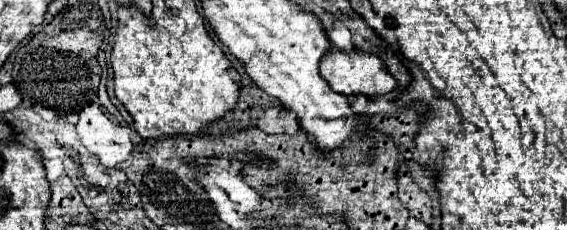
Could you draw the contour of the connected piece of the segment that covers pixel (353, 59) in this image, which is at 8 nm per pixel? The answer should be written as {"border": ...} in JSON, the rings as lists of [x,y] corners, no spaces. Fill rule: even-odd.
{"border":[[[330,50],[324,58],[322,58],[322,64],[320,64],[320,74],[330,84],[330,88],[334,92],[340,92],[340,94],[346,94],[346,96],[360,96],[362,94],[362,96],[374,98],[374,96],[384,96],[398,86],[396,78],[386,70],[384,62],[374,54],[360,52],[360,50],[354,50],[354,52]]]}

